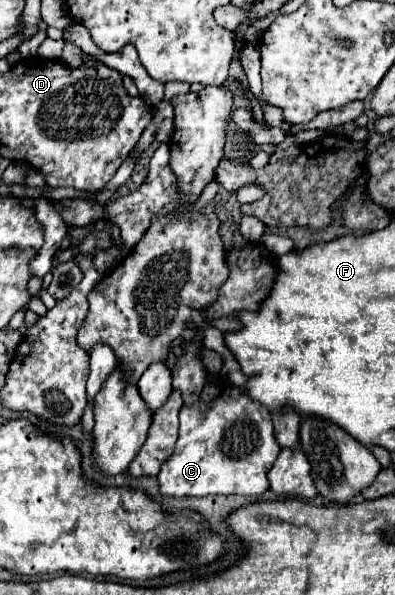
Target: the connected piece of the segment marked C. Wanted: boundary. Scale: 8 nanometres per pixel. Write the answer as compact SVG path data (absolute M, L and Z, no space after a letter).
M219 380L205 386L199 402L181 408L179 422L177 448L157 476L161 496L261 496L269 488L267 472L281 450L275 442L271 412L263 404L249 400L231 382Z

